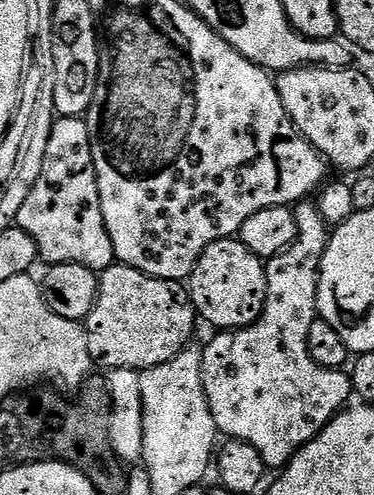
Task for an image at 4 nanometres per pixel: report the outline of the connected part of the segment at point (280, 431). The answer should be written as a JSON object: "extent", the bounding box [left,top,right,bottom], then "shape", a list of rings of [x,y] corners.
{"extent":[202,203,354,471],"shape":[[[313,203],[298,204],[293,209],[293,214],[297,224],[295,243],[291,243],[291,247],[287,247],[287,251],[278,257],[265,261],[267,303],[263,307],[261,318],[242,329],[218,332],[217,338],[209,346],[204,346],[202,355],[203,387],[206,389],[207,403],[210,404],[218,434],[235,441],[251,443],[251,447],[263,455],[263,463],[269,471],[284,469],[306,443],[315,439],[315,435],[319,435],[319,431],[323,431],[323,427],[327,427],[350,404],[349,397],[354,396],[352,376],[348,372],[328,369],[315,363],[315,359],[311,359],[308,343],[311,323],[319,317],[319,275],[321,260],[329,246],[330,226],[325,224],[323,215]]]}

